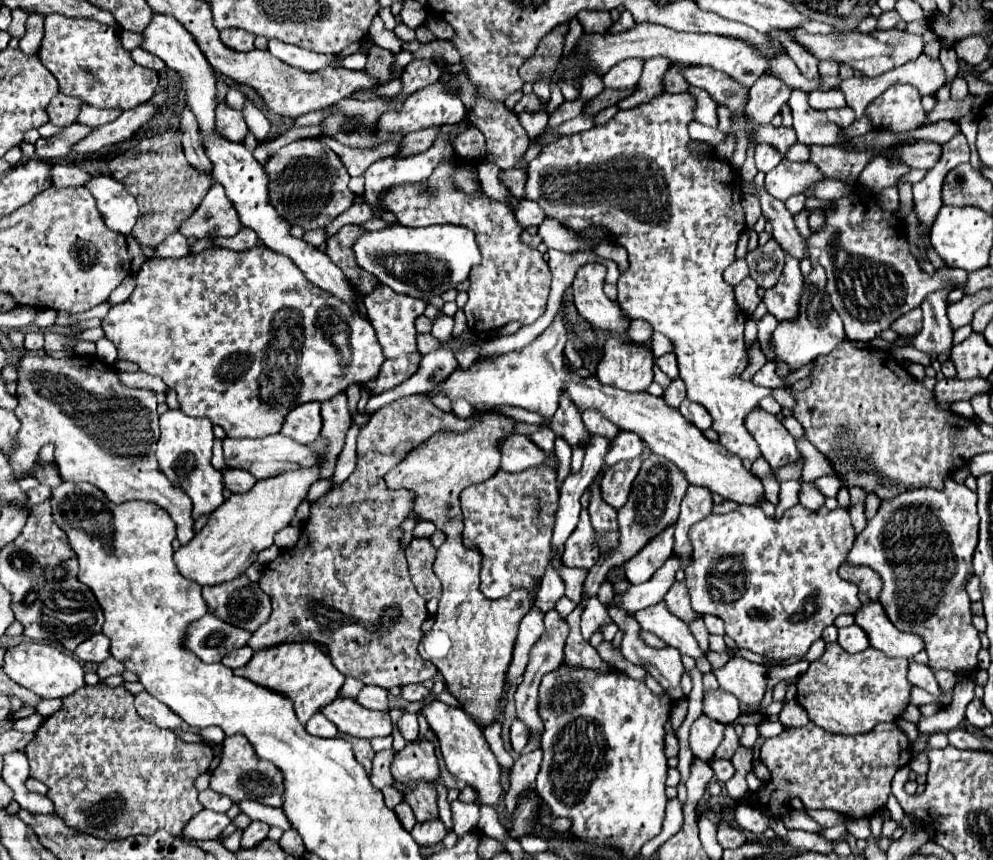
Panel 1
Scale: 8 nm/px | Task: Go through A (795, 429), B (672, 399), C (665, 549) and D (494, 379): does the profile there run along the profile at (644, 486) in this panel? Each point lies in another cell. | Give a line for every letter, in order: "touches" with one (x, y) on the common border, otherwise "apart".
A: apart
B: apart
C: touches (647, 543)
D: touches (673, 464)

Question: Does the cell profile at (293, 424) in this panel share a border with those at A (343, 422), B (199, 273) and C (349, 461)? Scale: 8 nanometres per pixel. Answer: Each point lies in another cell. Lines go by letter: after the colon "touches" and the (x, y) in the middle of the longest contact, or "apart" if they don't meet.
A: touches (322, 421)
B: touches (294, 408)
C: apart

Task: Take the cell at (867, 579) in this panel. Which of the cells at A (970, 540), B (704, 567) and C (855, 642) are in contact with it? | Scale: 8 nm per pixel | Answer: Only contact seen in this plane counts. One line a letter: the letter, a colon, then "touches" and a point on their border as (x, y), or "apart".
A: touches (873, 570)
B: touches (849, 582)
C: apart

